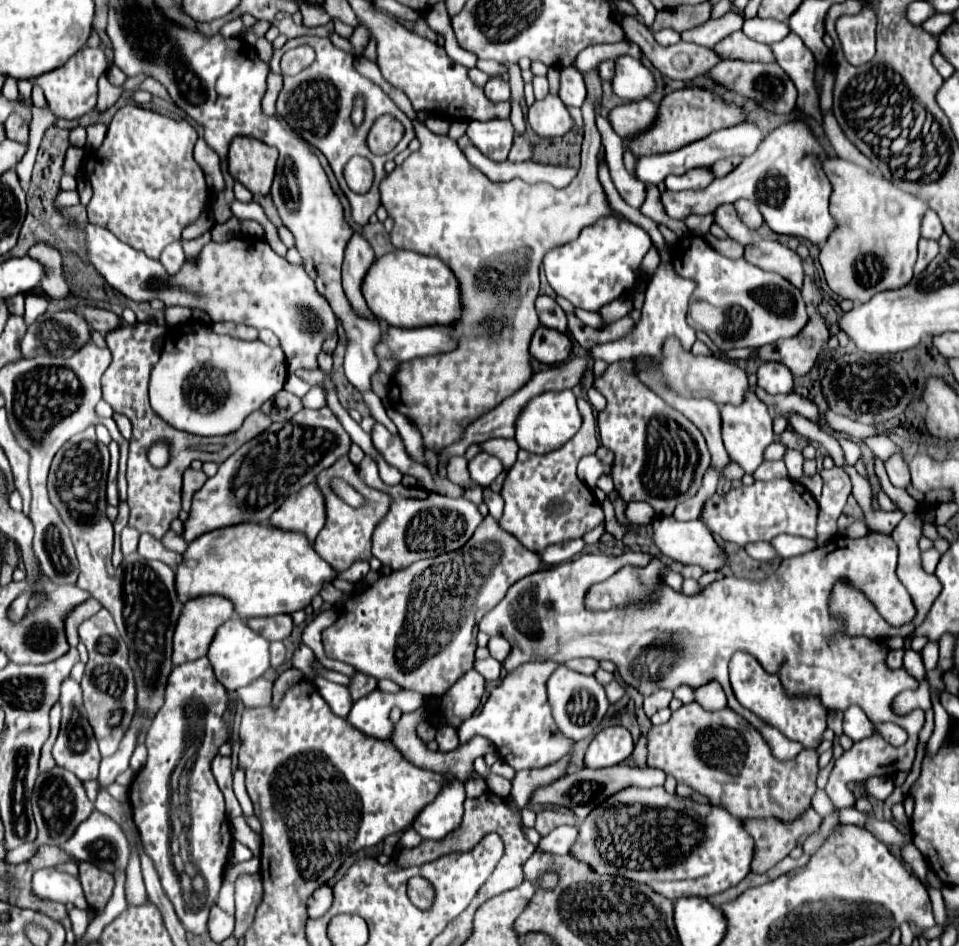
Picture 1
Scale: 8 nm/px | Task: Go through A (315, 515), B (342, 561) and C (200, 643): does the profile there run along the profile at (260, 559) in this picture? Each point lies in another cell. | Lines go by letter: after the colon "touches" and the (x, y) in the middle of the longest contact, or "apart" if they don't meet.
A: touches (291, 530)
B: touches (324, 558)
C: touches (215, 594)

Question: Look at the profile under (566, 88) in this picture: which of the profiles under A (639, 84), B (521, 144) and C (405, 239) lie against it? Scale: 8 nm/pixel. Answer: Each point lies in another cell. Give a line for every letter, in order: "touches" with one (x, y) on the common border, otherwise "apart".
A: apart
B: apart
C: touches (585, 88)

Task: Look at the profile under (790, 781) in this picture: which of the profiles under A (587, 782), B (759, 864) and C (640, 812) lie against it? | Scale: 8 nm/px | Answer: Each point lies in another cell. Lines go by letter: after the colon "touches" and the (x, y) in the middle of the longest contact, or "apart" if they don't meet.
A: touches (657, 768)
B: touches (777, 817)
C: touches (727, 810)

